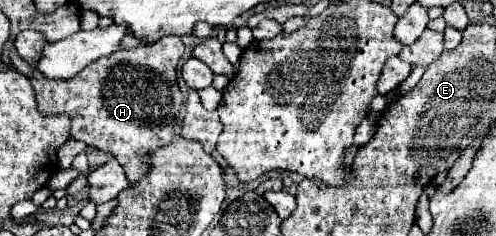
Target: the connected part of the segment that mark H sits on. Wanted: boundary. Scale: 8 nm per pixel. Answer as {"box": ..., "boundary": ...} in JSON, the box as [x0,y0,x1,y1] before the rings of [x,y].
{"box":[18,31,184,181],"boundary":[[[22,31],[18,33],[18,55],[30,65],[32,69],[32,87],[36,91],[36,103],[38,103],[38,111],[42,111],[44,115],[68,115],[72,125],[70,125],[70,137],[84,141],[86,145],[92,145],[100,151],[108,151],[112,153],[118,163],[124,167],[126,177],[130,181],[138,181],[144,173],[146,173],[146,155],[162,145],[166,145],[178,127],[178,119],[182,119],[182,103],[184,97],[178,89],[176,83],[176,65],[180,61],[180,57],[184,55],[184,43],[178,35],[166,35],[162,37],[158,43],[150,43],[144,47],[132,47],[132,49],[120,49],[108,57],[102,57],[94,63],[90,63],[90,67],[86,67],[82,73],[78,73],[78,77],[74,79],[62,79],[62,81],[54,81],[44,77],[36,65],[42,57],[44,47],[48,45],[48,41],[44,39],[44,35],[40,31]]]}

